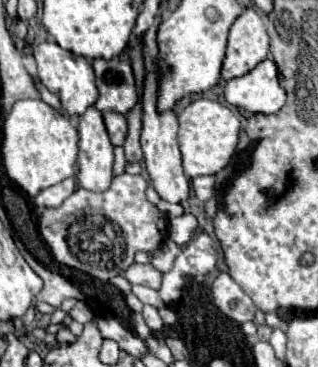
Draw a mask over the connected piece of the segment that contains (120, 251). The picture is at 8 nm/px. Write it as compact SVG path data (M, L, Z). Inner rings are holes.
M120 174L104 192L78 188L58 208L38 208L40 234L50 246L54 258L70 268L94 278L108 280L122 274L138 250L150 252L166 238L166 216L146 198L148 180L142 176Z

